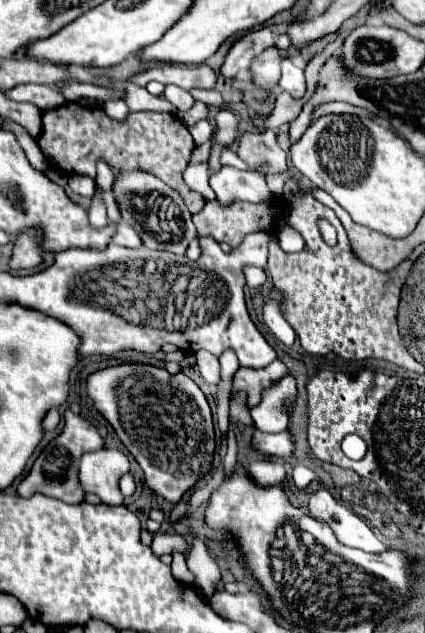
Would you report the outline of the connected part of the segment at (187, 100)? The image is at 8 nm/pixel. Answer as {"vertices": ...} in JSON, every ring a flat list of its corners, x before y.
{"vertices":[[167,85,167,87,165,87,165,99,167,99,169,103,173,103,179,113,185,113,185,111,189,111,189,109,195,105,193,95,191,95,189,91,177,87,177,85]]}

